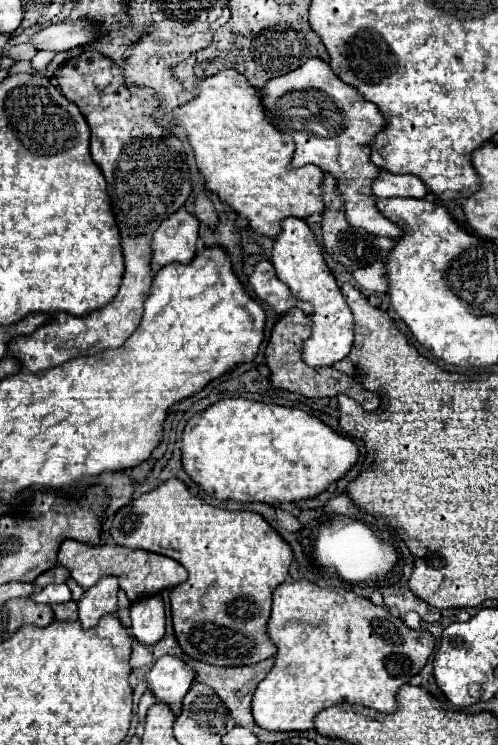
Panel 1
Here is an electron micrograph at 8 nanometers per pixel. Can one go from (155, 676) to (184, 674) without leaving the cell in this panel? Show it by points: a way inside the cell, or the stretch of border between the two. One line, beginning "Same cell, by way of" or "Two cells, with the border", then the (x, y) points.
Same cell, by way of (177, 681)

